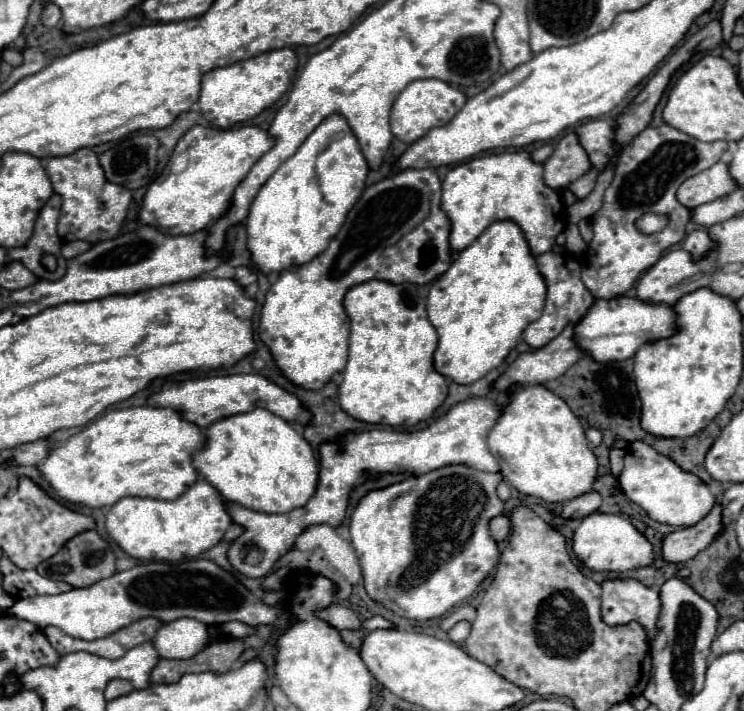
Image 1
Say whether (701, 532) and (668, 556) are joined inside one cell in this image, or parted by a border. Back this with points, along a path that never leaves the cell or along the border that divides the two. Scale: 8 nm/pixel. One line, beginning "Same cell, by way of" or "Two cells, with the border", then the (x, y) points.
Same cell, by way of (688, 550)

